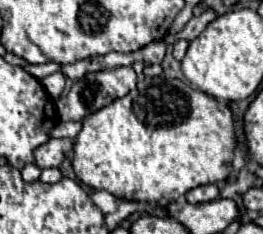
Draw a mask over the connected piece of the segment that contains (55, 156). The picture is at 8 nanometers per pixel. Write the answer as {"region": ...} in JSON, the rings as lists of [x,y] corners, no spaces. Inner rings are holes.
{"region":[[[60,138],[60,140],[48,140],[46,144],[38,146],[34,150],[34,164],[38,164],[38,168],[58,168],[62,164],[62,160],[72,152],[72,138]]]}

